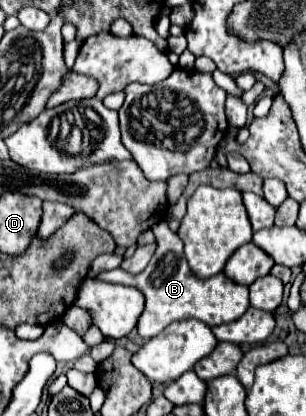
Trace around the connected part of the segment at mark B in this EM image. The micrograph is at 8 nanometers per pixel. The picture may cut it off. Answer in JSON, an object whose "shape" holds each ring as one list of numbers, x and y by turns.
{"shape":[[166,220,154,224,152,232,156,236,158,248,156,248,150,264,144,268,144,272,140,272,136,276,128,274,128,286,138,288,146,296,146,308,138,320,138,334,142,338,154,338,172,322,188,320,188,318,202,320,210,328,218,326,218,324,228,324,228,322,238,320,250,308,248,286,236,284,224,272,220,272,208,280,200,280,192,274,192,270,188,268,188,262,184,258,184,244,182,244,180,236,168,228]]}

